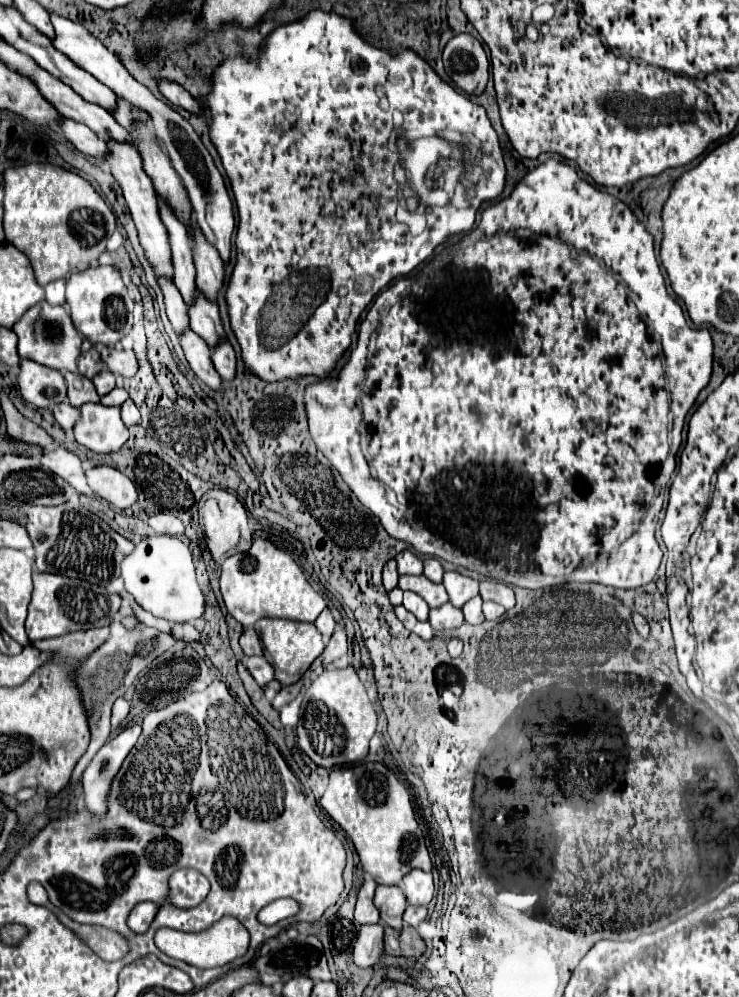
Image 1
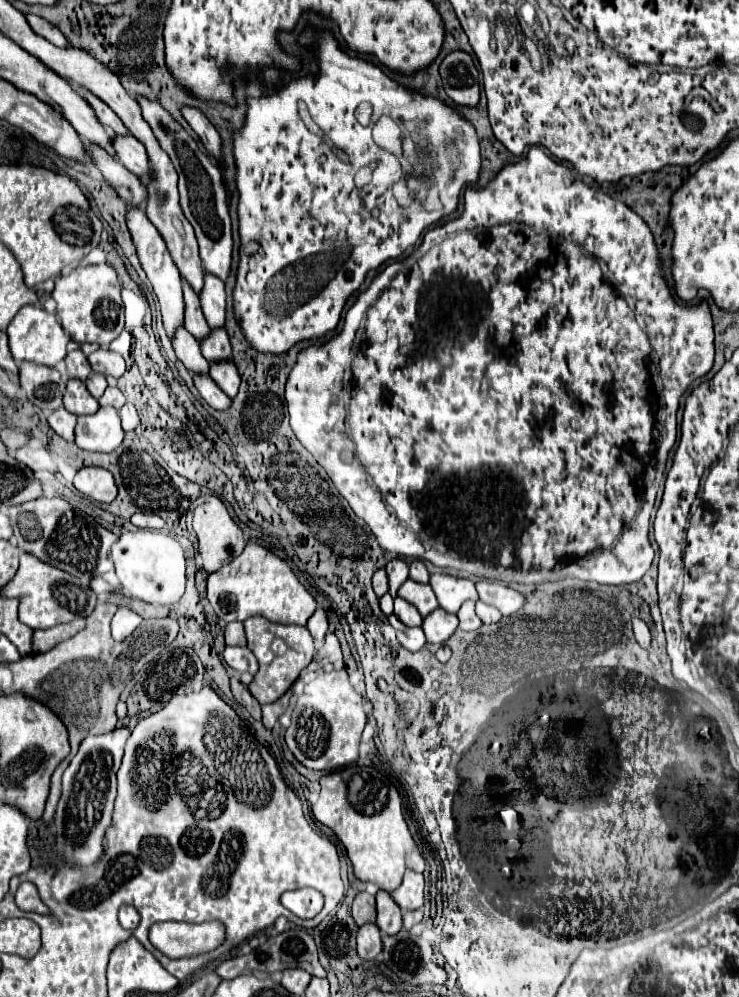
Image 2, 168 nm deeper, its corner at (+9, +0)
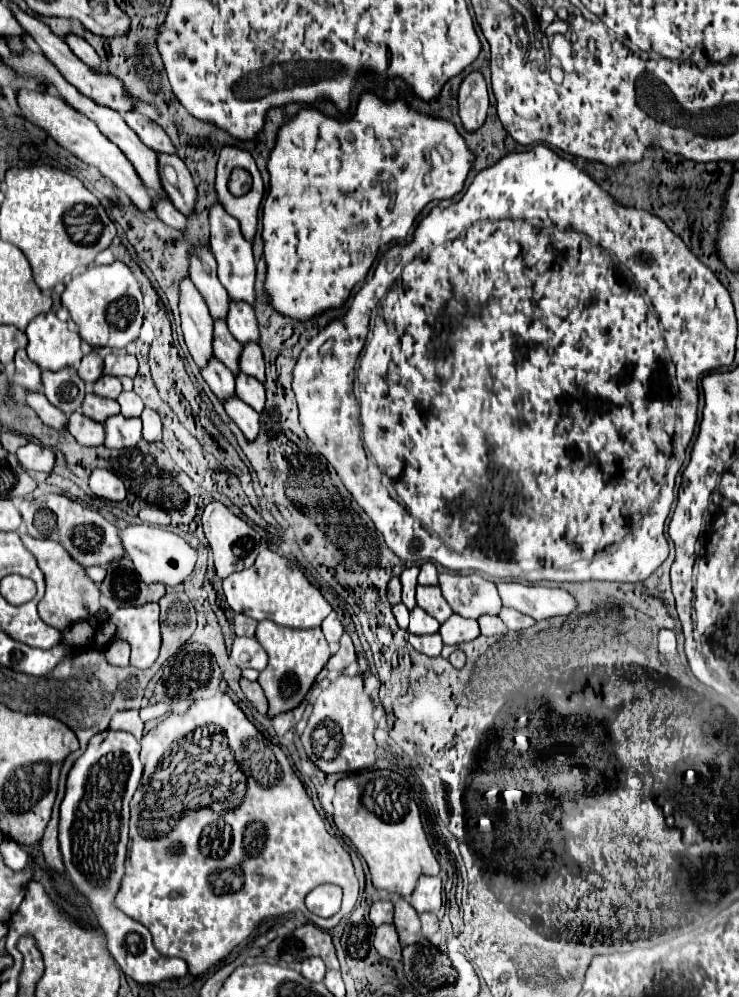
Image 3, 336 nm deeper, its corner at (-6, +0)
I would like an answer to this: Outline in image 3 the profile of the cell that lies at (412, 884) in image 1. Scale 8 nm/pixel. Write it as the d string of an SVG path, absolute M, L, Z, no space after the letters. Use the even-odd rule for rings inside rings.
M420 875L418 885L416 885L414 893L412 893L410 905L418 913L426 913L426 911L436 913L440 909L440 905L442 905L442 881L440 881L440 877Z

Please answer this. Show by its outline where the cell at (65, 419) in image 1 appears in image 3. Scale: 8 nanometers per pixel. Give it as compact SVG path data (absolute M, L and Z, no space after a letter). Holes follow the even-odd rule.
M80 411L68 415L68 427L66 429L72 433L72 437L80 445L90 445L92 447L92 445L102 445L104 443L104 425L88 419Z

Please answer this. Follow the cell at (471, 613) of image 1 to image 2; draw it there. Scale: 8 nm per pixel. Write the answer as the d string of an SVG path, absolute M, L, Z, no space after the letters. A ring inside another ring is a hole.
M465 603L459 609L457 617L459 617L459 629L463 629L463 631L477 631L483 625L475 613L475 603Z

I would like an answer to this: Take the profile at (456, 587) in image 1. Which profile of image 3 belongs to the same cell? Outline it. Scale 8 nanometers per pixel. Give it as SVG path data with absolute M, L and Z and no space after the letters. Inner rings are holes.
M476 573L472 575L440 575L440 589L454 613L470 619L480 615L498 615L502 603L496 585Z

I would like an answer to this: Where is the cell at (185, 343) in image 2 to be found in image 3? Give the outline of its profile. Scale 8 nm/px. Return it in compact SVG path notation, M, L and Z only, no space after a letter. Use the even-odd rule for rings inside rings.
M212 357L208 365L200 369L200 373L218 399L226 399L234 395L234 375L216 357Z

